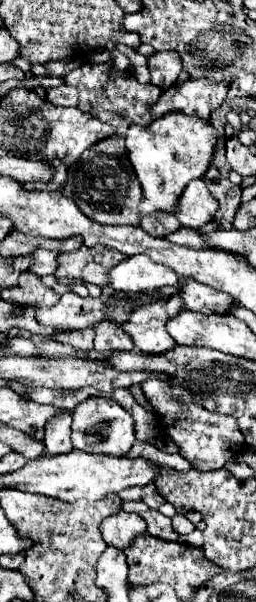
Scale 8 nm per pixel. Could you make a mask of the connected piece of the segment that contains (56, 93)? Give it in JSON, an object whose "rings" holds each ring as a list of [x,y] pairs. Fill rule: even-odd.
{"rings":[[[67,85],[47,89],[47,101],[55,107],[75,107],[77,105],[77,89],[67,87]]]}

